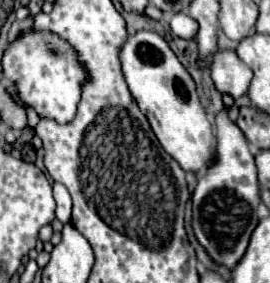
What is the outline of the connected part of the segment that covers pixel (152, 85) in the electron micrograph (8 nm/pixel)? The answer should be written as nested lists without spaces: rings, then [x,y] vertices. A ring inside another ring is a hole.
[[[139,30],[129,36],[119,50],[121,72],[139,110],[147,116],[157,140],[187,172],[201,172],[213,158],[213,128],[201,108],[195,82],[173,54],[171,46],[157,32]]]

